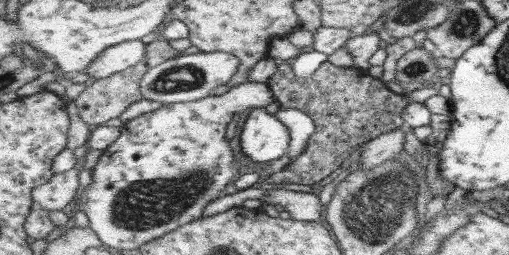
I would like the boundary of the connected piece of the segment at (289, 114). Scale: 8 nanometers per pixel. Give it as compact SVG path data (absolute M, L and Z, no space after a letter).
M279 108L275 115L290 130L292 139L288 144L287 153L292 161L297 160L305 152L311 136L315 134L315 122L311 116L307 116L305 112L297 109Z

